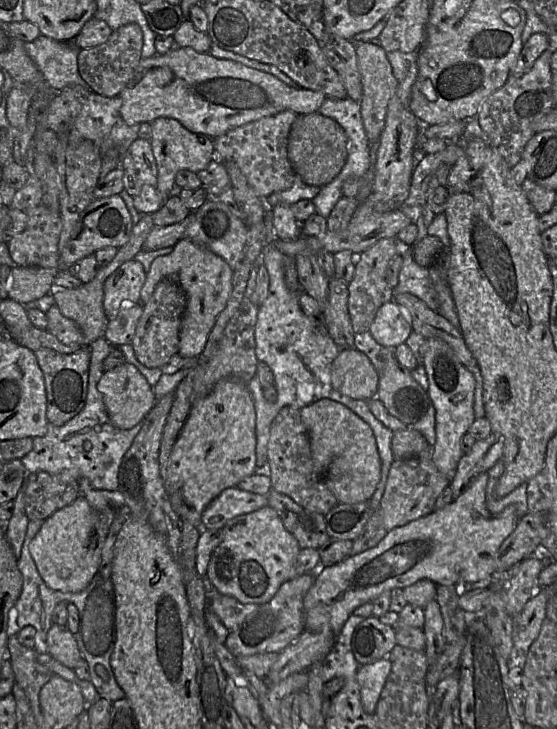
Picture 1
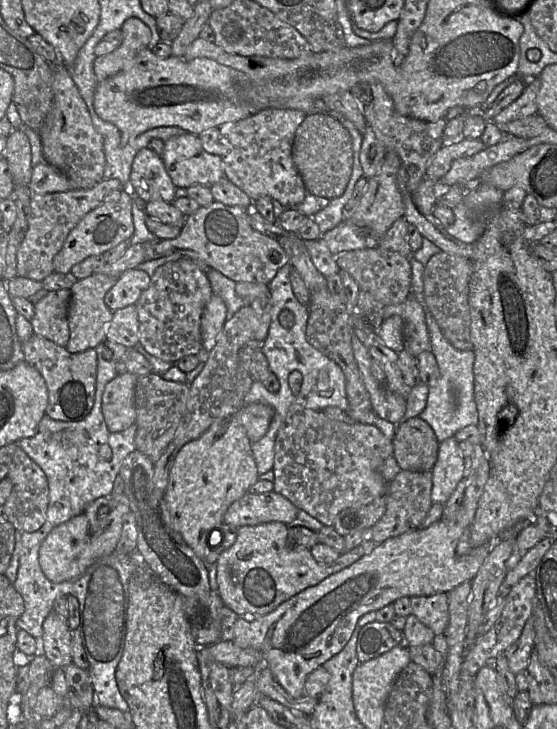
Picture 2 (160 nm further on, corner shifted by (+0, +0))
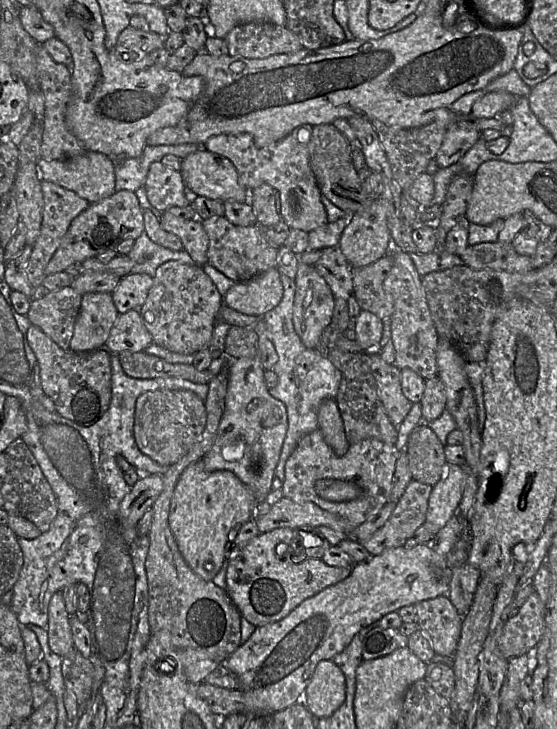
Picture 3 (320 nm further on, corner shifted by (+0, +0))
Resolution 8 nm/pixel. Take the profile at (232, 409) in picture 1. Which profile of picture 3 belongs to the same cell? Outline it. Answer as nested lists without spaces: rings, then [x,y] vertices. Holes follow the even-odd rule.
[[[202,460],[180,475],[171,499],[168,523],[184,560],[194,573],[212,581],[225,560],[225,548],[233,533],[256,515],[256,498],[233,472],[206,471]]]

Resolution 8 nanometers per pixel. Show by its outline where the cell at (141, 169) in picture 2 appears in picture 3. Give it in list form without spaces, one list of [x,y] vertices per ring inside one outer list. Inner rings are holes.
[[[160,161],[150,165],[144,188],[151,205],[161,213],[171,207],[190,205],[185,197],[185,183],[181,173]]]

